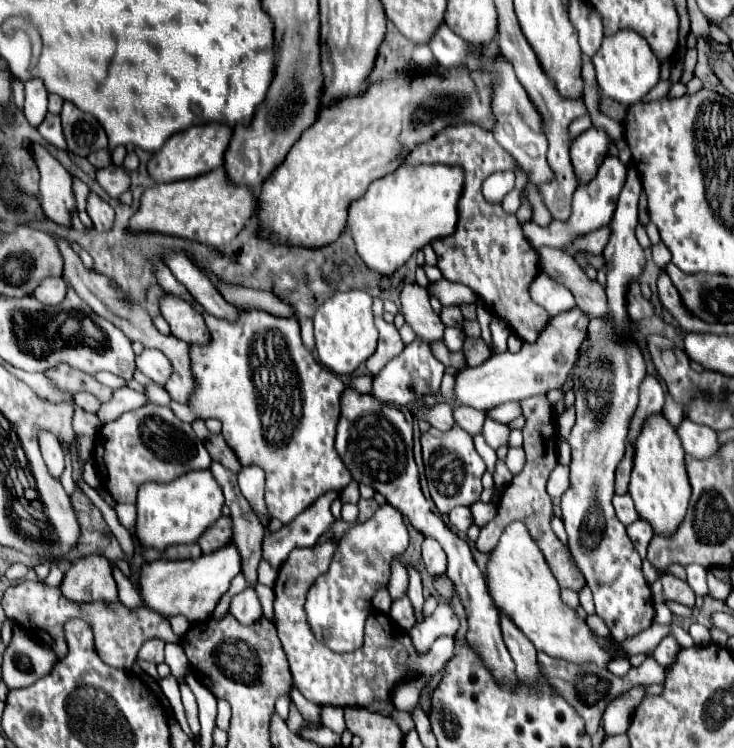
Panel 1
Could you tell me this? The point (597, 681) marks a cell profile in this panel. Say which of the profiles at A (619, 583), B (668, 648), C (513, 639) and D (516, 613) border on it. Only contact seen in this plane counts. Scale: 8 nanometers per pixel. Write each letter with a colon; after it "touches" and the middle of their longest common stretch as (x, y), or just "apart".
A: apart
B: touches (657, 662)
C: touches (537, 663)
D: touches (571, 660)

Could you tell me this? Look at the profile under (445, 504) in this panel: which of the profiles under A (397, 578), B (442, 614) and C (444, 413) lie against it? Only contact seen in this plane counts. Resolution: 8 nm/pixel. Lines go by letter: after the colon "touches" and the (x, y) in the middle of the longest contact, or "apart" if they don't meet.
A: apart
B: apart
C: touches (442, 430)

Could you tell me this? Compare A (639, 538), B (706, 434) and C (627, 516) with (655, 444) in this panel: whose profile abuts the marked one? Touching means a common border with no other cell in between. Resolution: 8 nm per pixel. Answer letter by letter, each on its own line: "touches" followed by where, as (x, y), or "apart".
A: touches (648, 523)
B: touches (680, 442)
C: touches (633, 505)

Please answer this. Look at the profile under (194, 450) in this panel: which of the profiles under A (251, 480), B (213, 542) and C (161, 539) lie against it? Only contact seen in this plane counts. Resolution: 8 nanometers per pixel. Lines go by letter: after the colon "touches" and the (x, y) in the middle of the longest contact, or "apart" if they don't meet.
A: apart
B: apart
C: touches (167, 482)

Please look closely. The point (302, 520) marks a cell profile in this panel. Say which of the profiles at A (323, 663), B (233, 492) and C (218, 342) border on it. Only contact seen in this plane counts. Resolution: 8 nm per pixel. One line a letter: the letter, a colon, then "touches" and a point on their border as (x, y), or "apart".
A: touches (296, 549)
B: touches (262, 544)
C: touches (312, 502)

